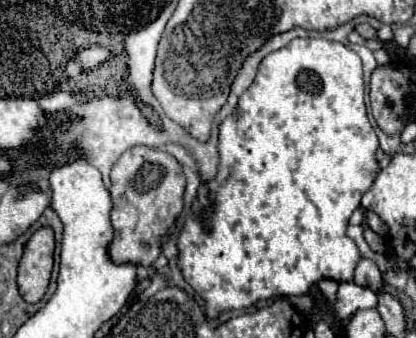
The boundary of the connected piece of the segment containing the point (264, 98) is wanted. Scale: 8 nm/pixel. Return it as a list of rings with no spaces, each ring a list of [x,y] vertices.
[[[294,38],[284,48],[268,54],[260,64],[260,70],[252,88],[248,88],[248,92],[244,92],[244,96],[240,98],[238,112],[234,112],[230,122],[224,120],[224,124],[220,124],[218,150],[220,152],[218,176],[212,182],[200,184],[198,196],[192,206],[192,214],[186,216],[184,228],[178,236],[178,250],[180,250],[178,258],[180,258],[182,274],[186,282],[204,298],[206,312],[210,318],[216,318],[224,310],[250,308],[258,300],[306,294],[310,286],[322,278],[332,278],[338,282],[354,280],[354,270],[358,266],[360,252],[356,244],[346,236],[346,226],[348,226],[348,218],[352,216],[352,212],[360,206],[362,194],[372,186],[376,172],[378,172],[376,132],[366,116],[362,62],[354,50],[350,50],[348,46],[340,42],[326,40],[326,38]]]

